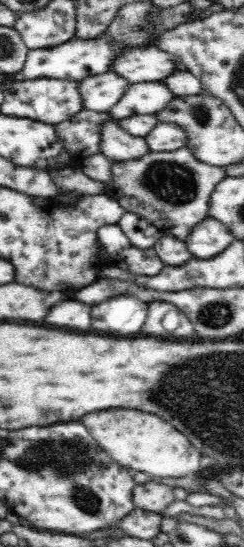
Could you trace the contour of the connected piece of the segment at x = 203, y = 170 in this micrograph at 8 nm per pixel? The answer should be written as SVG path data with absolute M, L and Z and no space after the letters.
M185 146L172 152L151 152L148 156L135 161L112 163L112 183L108 185L106 193L120 202L125 211L134 212L143 219L148 219L161 230L160 235L170 234L185 240L193 228L207 218L211 193L225 177L224 168L199 161Z

